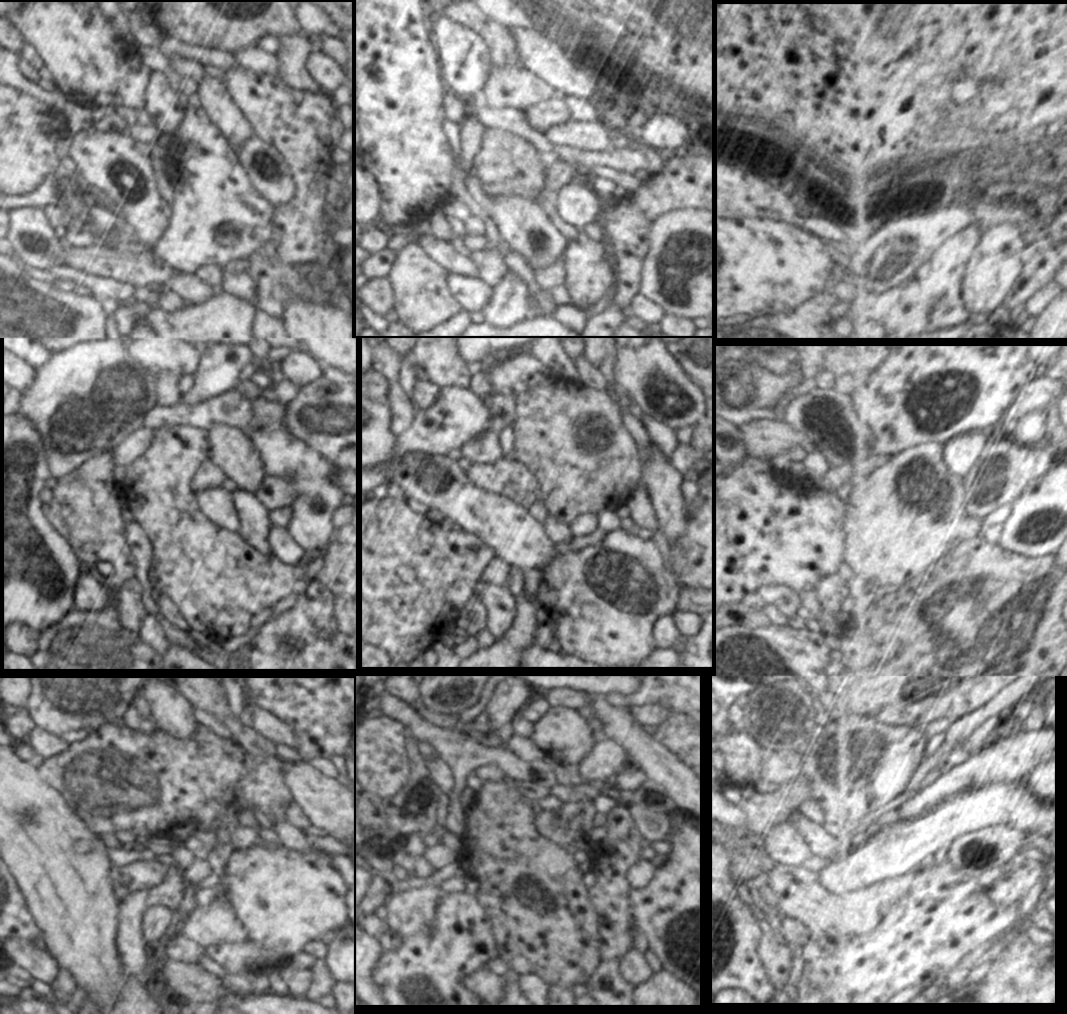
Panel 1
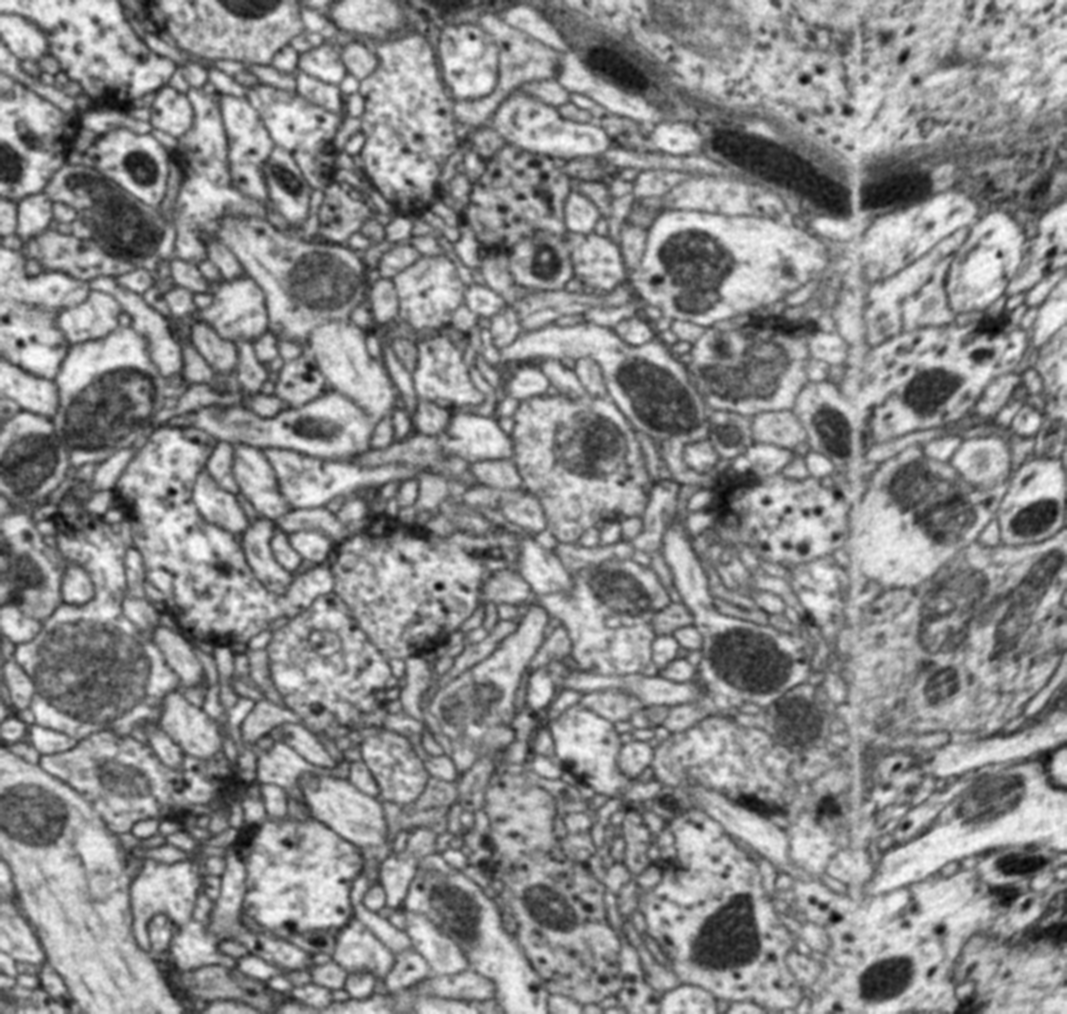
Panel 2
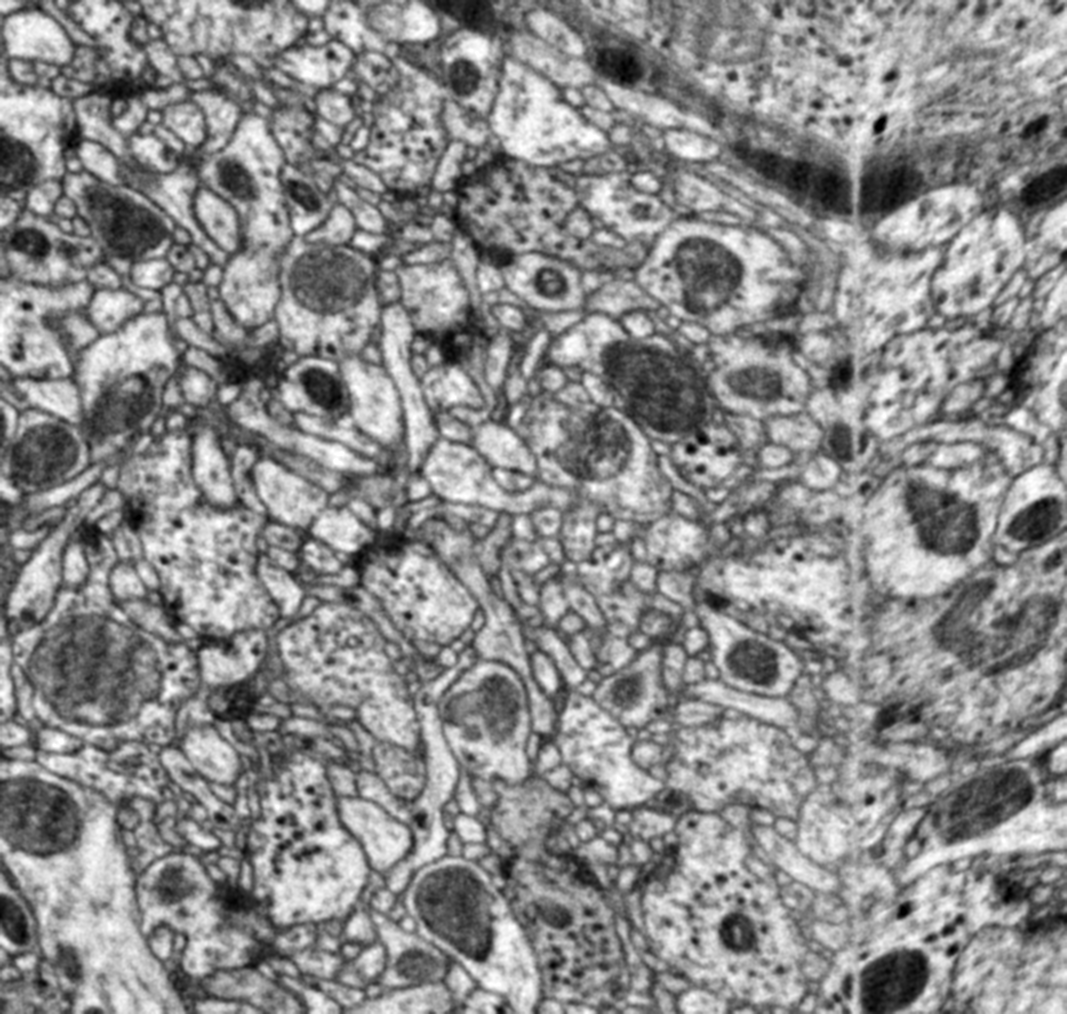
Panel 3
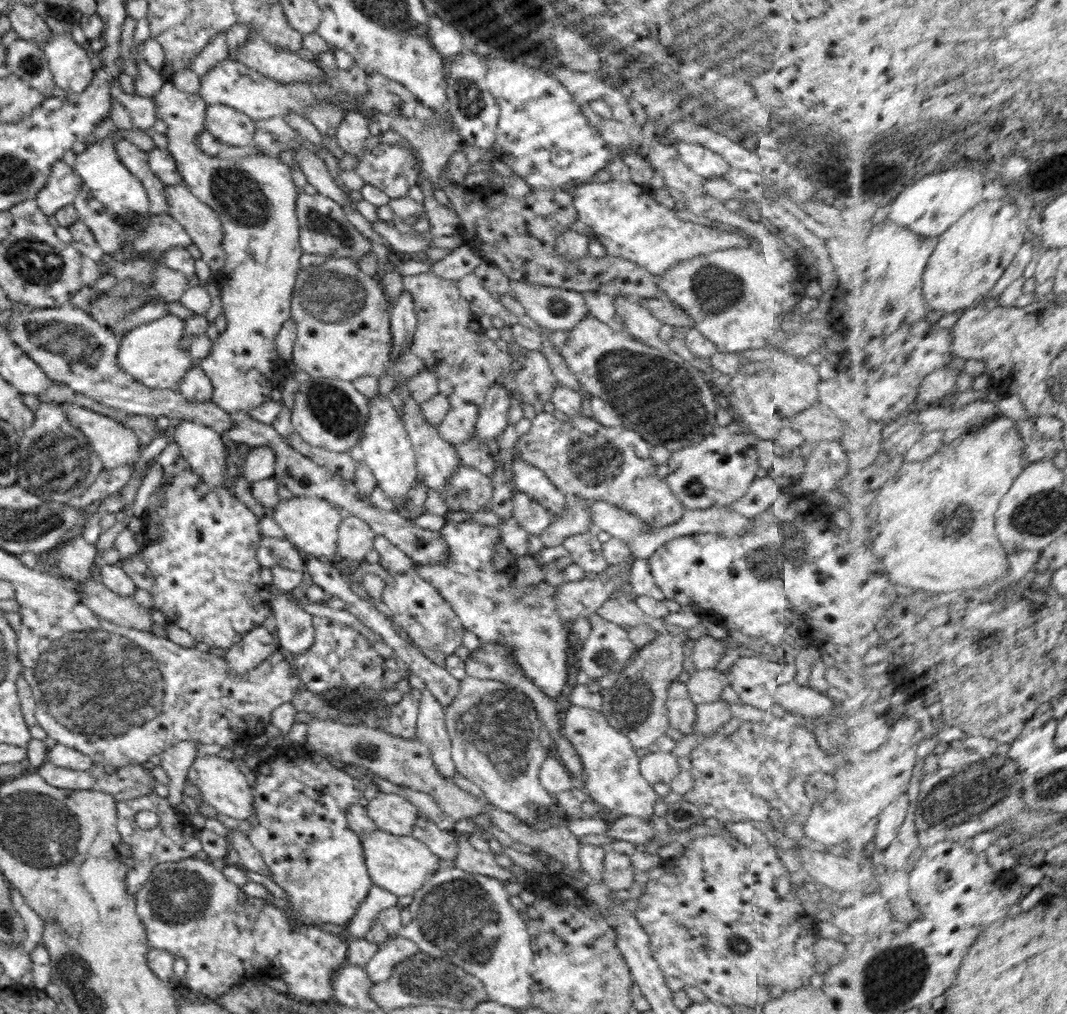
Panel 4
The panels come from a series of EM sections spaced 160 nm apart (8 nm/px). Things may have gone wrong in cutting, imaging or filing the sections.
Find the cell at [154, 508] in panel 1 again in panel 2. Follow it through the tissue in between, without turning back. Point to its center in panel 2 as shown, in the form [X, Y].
[209, 590]

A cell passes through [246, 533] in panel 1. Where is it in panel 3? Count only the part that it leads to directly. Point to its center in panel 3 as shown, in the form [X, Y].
[288, 594]

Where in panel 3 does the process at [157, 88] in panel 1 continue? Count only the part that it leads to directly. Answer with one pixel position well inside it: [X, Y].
[186, 120]

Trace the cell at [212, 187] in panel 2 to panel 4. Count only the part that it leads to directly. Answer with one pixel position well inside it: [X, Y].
[231, 126]

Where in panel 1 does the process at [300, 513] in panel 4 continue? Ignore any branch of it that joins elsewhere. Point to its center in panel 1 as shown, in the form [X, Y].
[231, 450]

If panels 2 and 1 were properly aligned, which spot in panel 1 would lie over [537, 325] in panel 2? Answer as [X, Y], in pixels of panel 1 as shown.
[537, 322]

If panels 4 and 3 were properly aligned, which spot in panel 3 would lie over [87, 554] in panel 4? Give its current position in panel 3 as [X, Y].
[87, 541]

